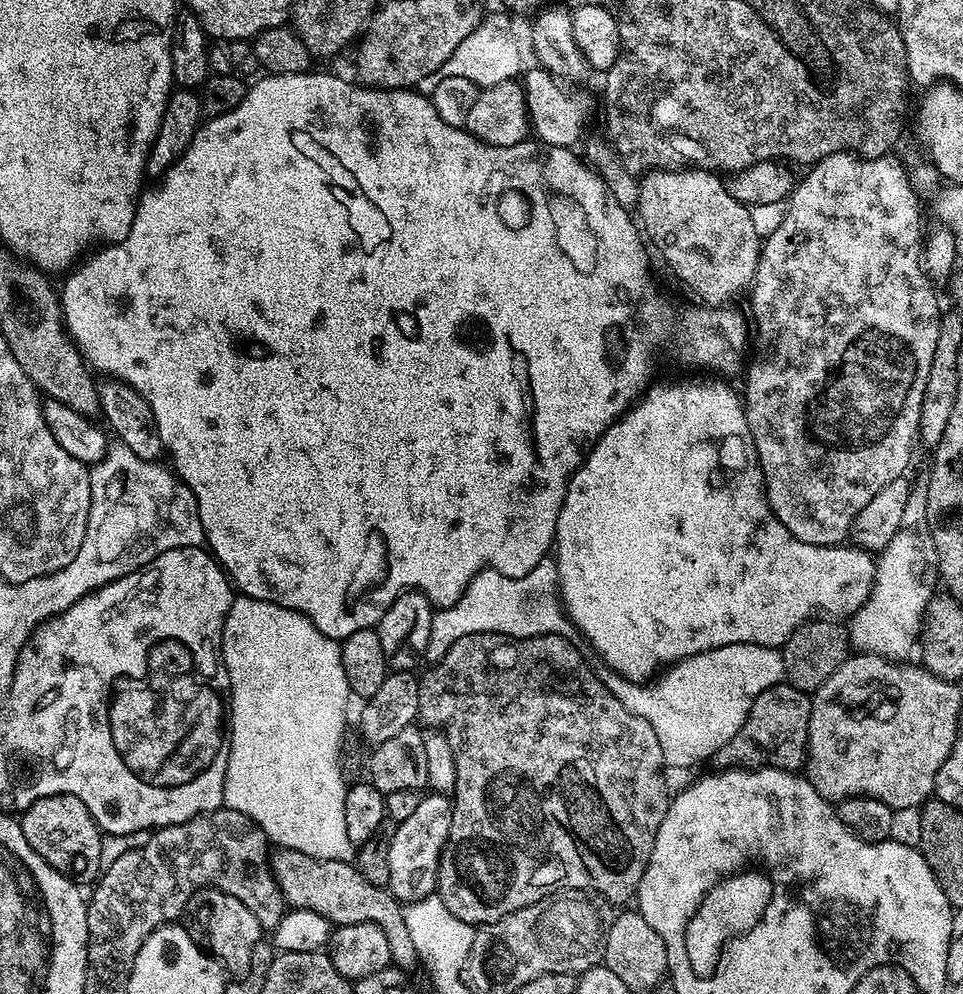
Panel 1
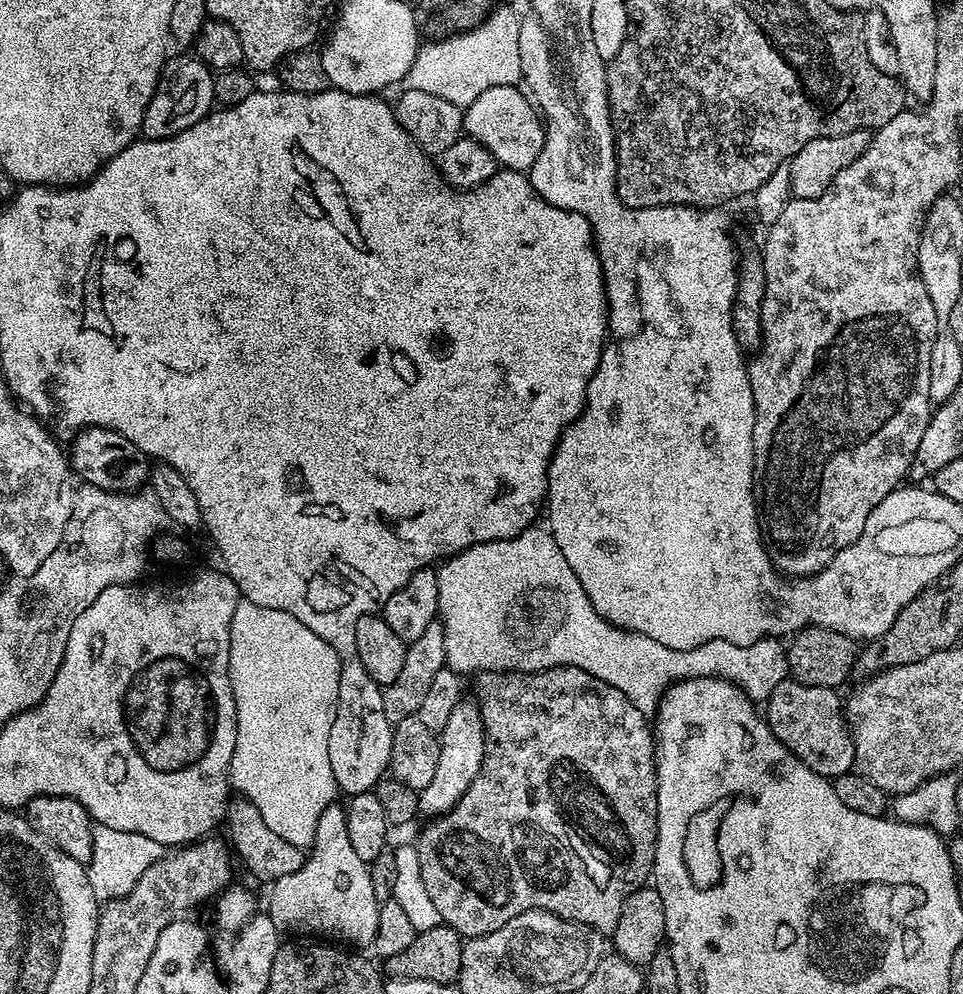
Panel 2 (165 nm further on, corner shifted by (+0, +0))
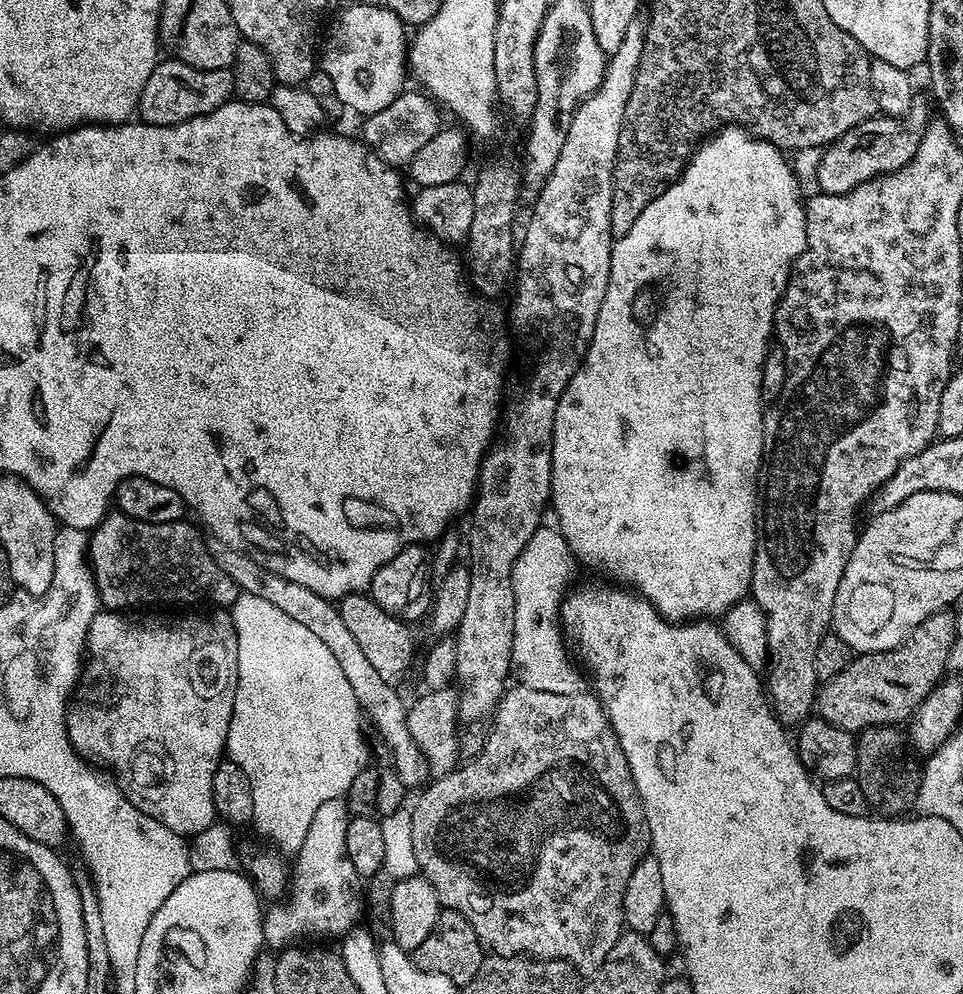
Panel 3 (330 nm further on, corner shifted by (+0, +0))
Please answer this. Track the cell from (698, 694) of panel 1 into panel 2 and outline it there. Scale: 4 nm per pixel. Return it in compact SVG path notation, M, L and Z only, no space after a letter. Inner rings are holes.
M530 527L522 534L515 536L514 539L475 544L474 547L468 547L464 551L460 551L458 555L443 561L436 573L438 578L438 618L443 626L443 648L446 650L445 667L459 676L466 676L470 670L474 670L473 672L517 672L523 674L526 672L545 672L558 667L578 668L592 674L600 681L614 686L614 690L622 690L622 694L626 694L630 698L630 702L634 702L634 706L638 706L638 710L645 714L655 713L659 709L660 699L668 691L668 687L679 680L693 680L702 676L717 676L720 680L731 681L732 684L740 680L740 676L732 676L732 672L724 672L724 668L720 668L720 664L728 664L728 656L732 656L732 652L712 652L712 648L732 648L734 642L723 642L723 644L706 642L704 646L694 646L694 650L670 650L669 647L654 641L648 635L643 635L641 632L626 631L624 628L616 628L608 620L604 620L594 610L589 596L578 581L578 576L571 569L570 562L563 557L562 550L554 541L552 533L545 527Z

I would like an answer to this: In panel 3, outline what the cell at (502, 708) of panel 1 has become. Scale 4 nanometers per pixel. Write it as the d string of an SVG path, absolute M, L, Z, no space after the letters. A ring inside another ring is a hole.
M523 686L515 687L509 687L500 697L500 703L496 705L490 720L492 729L488 732L488 740L486 736L480 751L469 759L472 761L469 764L461 763L450 774L435 777L431 781L432 785L429 783L419 793L421 796L417 798L416 805L411 806L418 872L428 879L430 886L434 886L434 894L438 894L441 909L462 914L462 918L474 926L474 934L478 934L481 945L488 950L493 948L497 957L516 958L527 954L541 961L567 960L581 977L588 978L600 969L602 962L606 962L606 954L610 954L614 942L618 942L625 931L622 898L626 894L626 882L630 882L634 866L638 866L640 859L649 855L652 842L646 814L632 771L626 762L626 754L608 720L605 705L595 695L587 696L583 690L554 694Z

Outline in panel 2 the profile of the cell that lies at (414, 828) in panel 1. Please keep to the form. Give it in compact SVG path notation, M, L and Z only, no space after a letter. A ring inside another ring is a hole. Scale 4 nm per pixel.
M461 698L450 718L447 719L443 732L439 733L440 749L438 750L438 770L434 770L434 778L430 786L419 789L420 812L428 818L443 816L470 790L474 778L478 778L478 770L482 766L486 738L484 723L480 713L480 705L475 699Z

